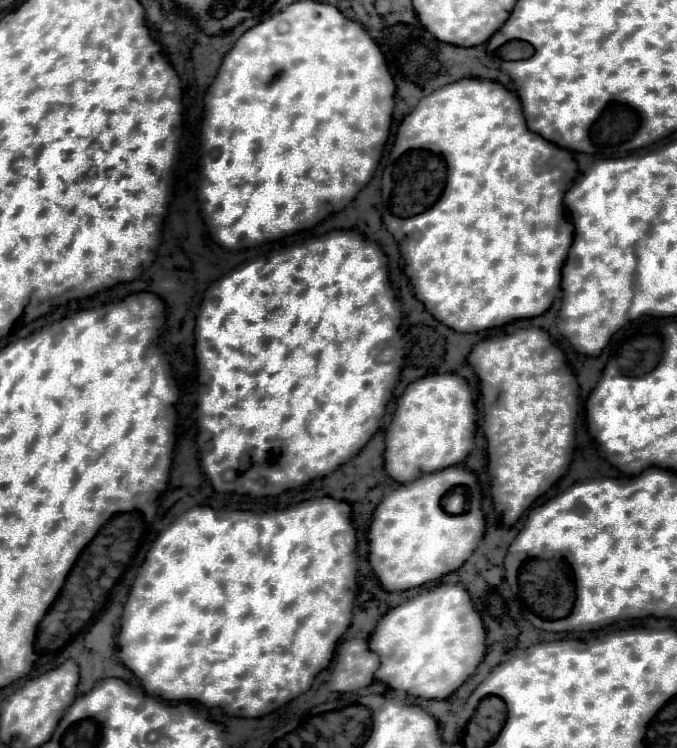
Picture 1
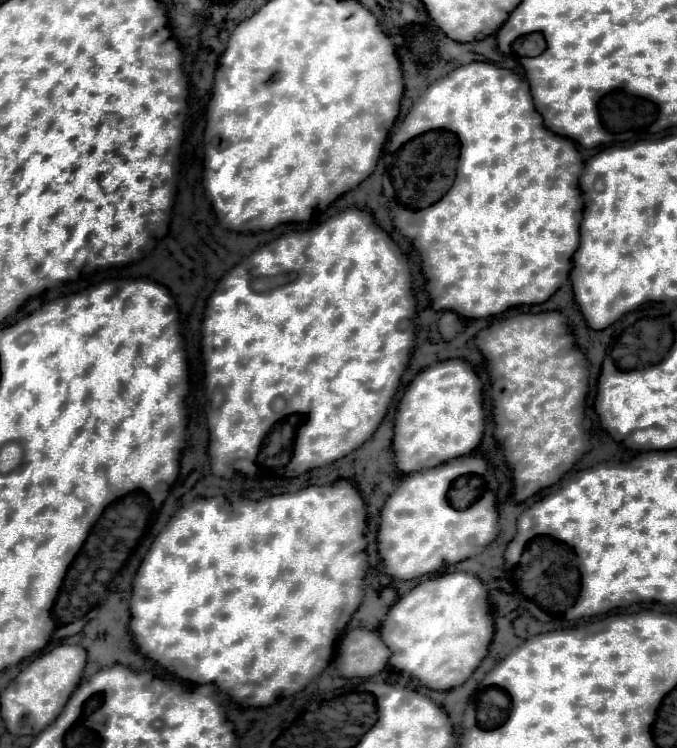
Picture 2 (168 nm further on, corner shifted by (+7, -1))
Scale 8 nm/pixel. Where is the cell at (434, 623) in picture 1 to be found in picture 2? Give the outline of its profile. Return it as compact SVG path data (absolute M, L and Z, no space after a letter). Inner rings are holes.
M460 571L418 583L410 593L406 593L400 601L390 607L380 627L380 637L384 639L384 645L392 651L392 659L388 661L388 665L396 671L408 673L412 679L420 681L424 687L434 691L448 691L460 687L486 657L492 635L494 621L488 611L486 591L476 575Z

